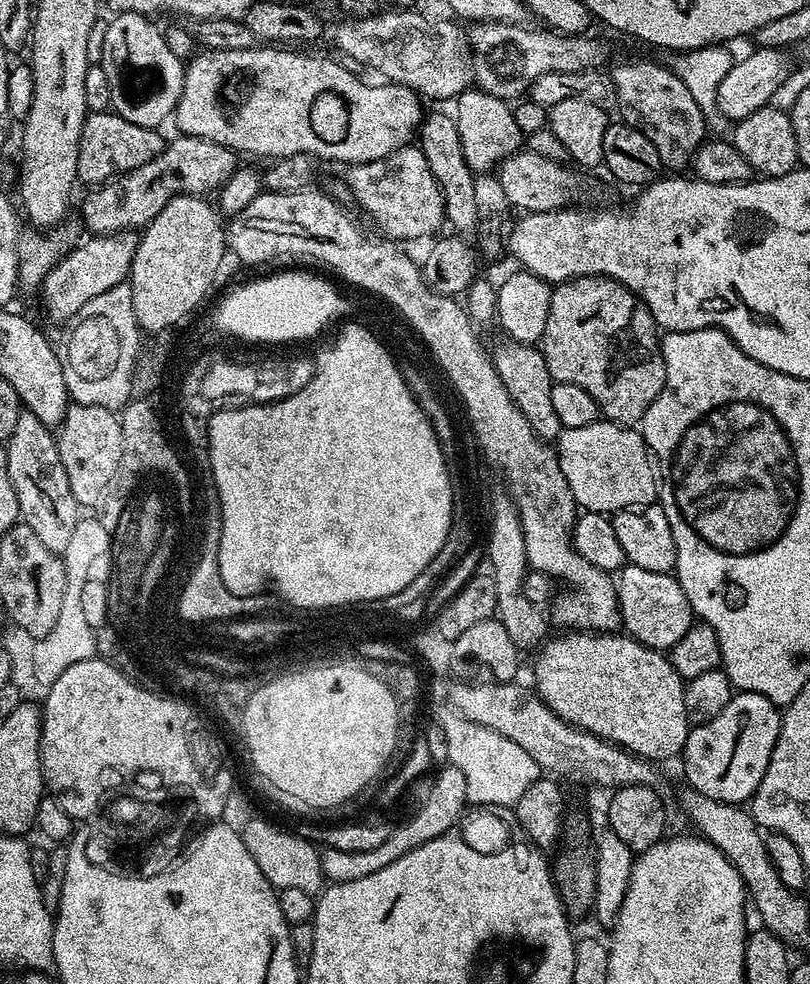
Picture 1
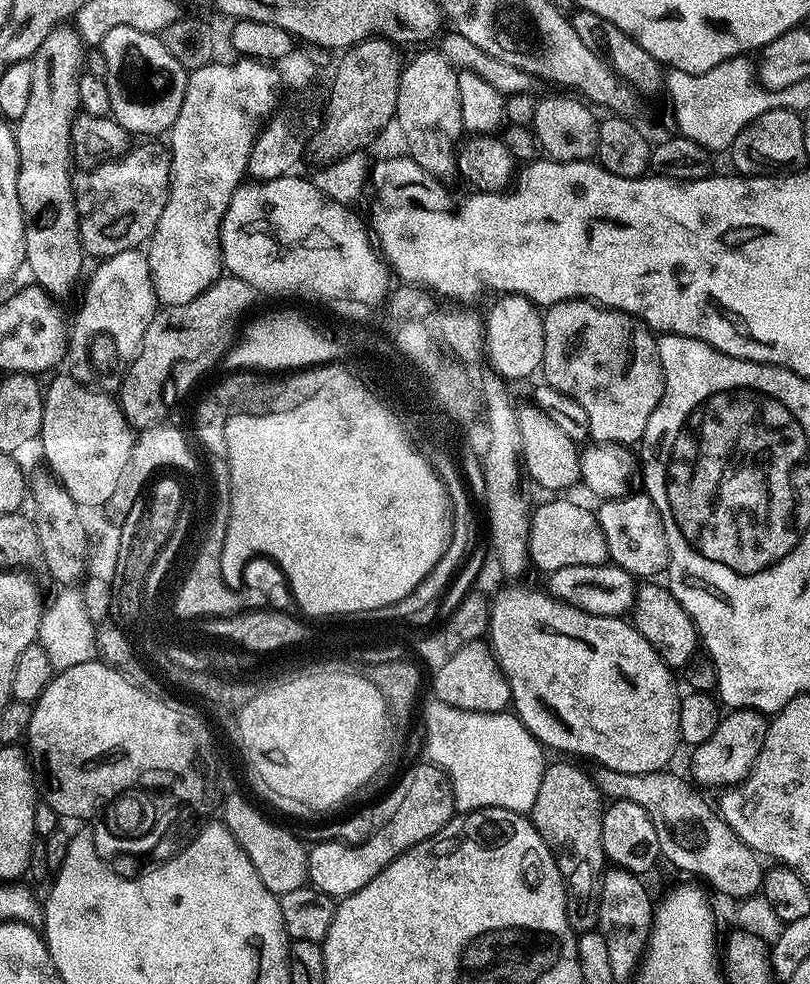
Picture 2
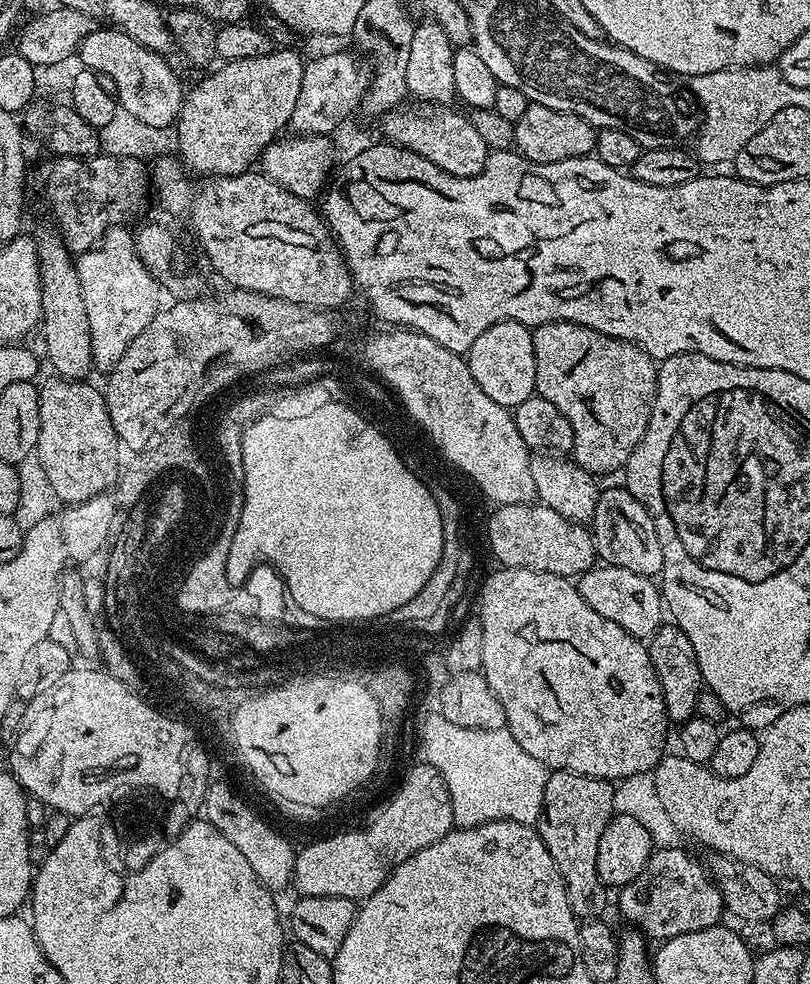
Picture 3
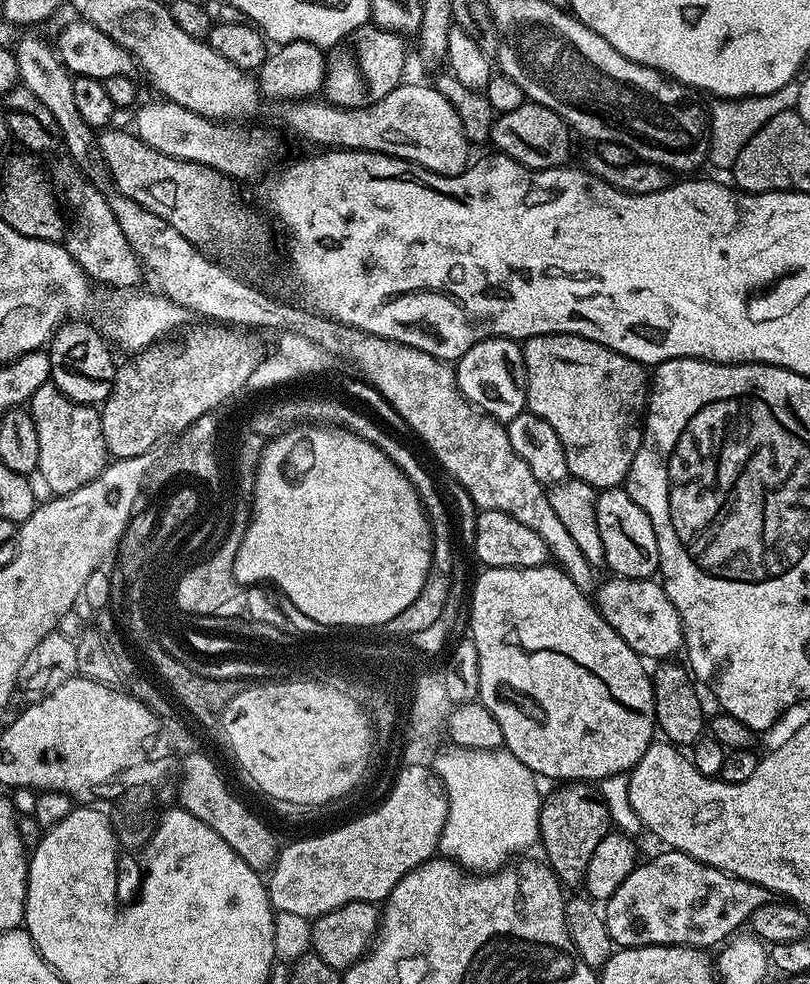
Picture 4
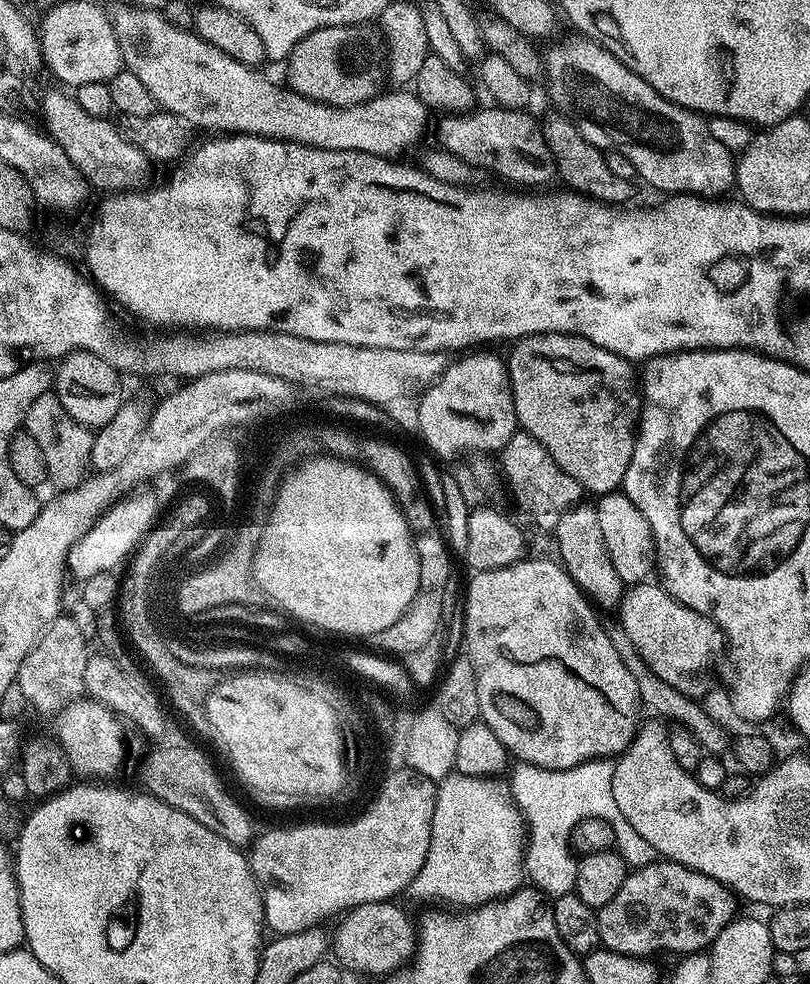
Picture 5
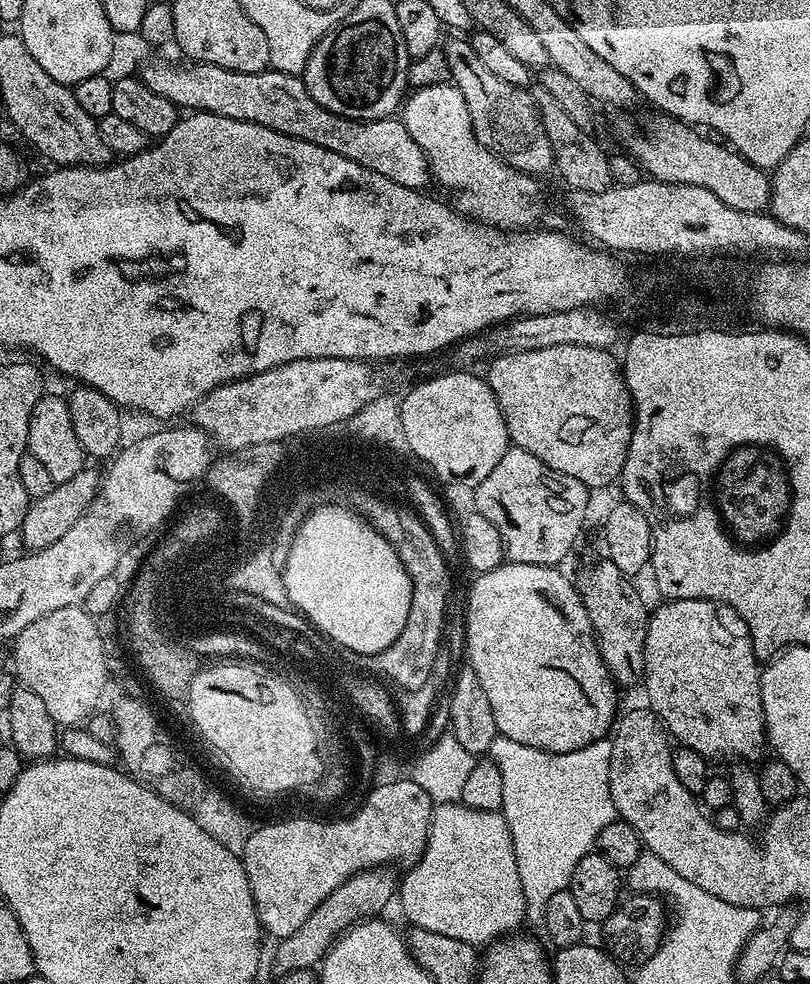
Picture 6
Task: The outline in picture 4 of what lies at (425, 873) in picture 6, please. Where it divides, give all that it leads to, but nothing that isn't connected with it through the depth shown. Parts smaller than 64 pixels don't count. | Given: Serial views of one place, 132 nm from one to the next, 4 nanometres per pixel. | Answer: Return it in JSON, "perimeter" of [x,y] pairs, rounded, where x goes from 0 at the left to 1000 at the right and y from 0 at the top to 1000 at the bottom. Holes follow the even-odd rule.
{"perimeter":[[[562,758],[551,760],[543,762],[536,771],[536,784],[548,796],[548,805],[553,809],[553,826],[551,839],[543,849],[542,869],[579,887],[609,888],[633,872],[647,868],[641,866],[649,865],[667,853],[669,808],[667,809],[667,801],[662,798],[664,790],[625,762],[575,762]]]}

